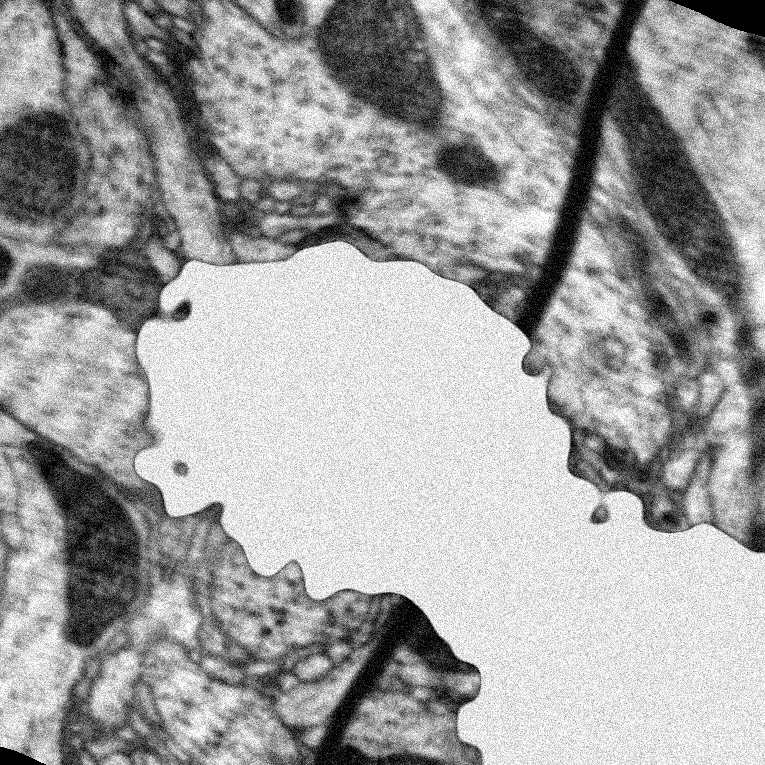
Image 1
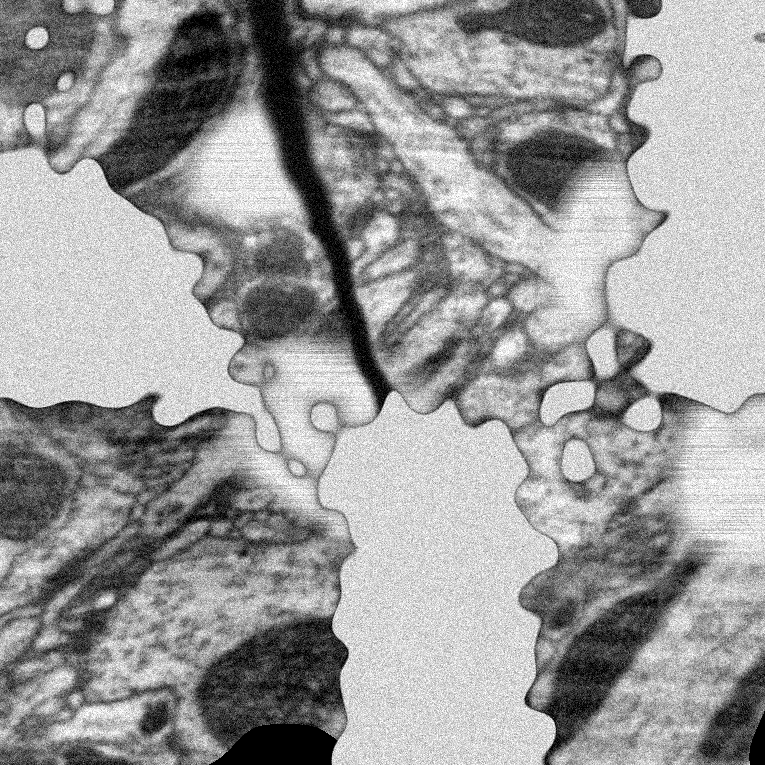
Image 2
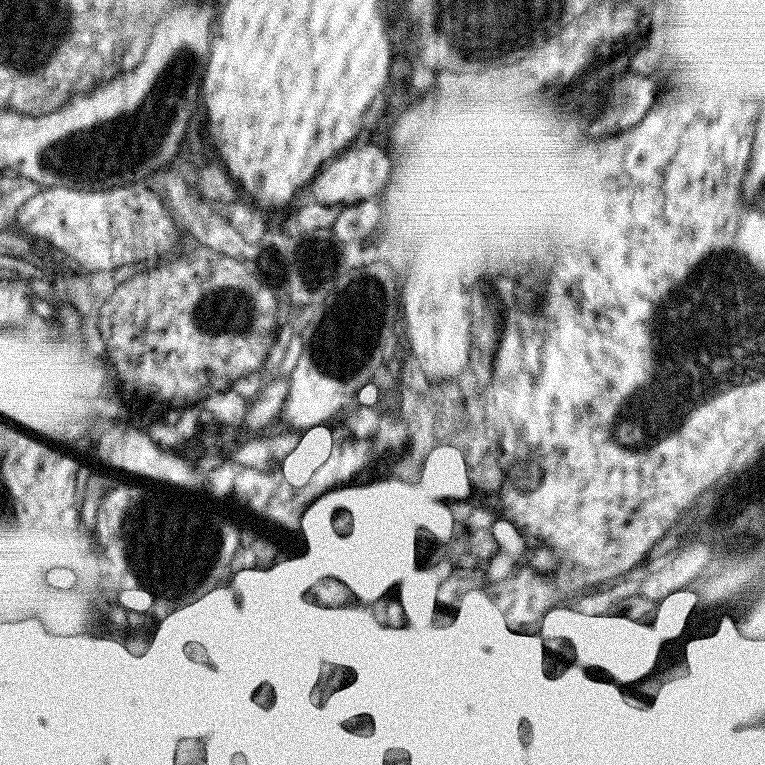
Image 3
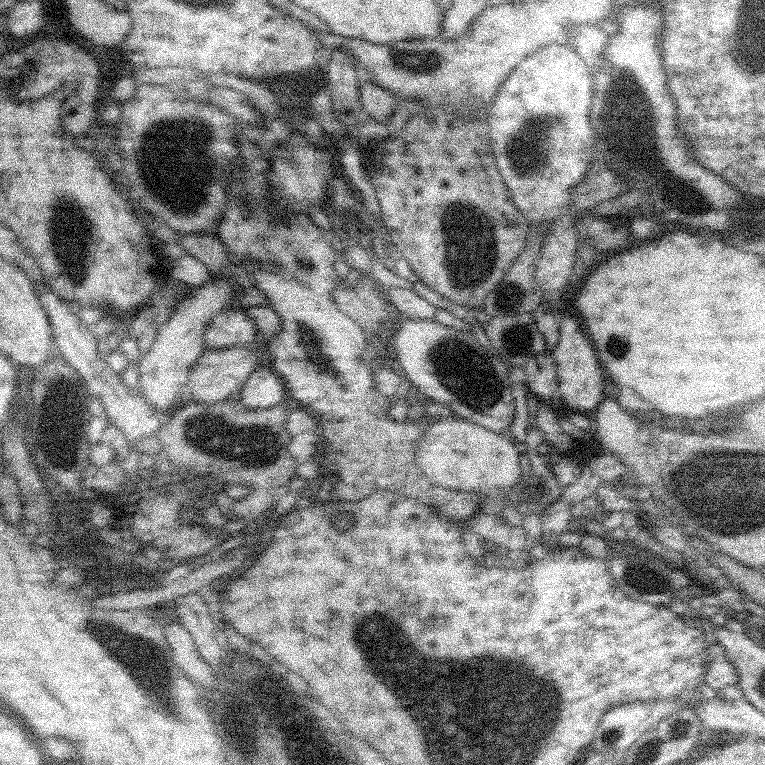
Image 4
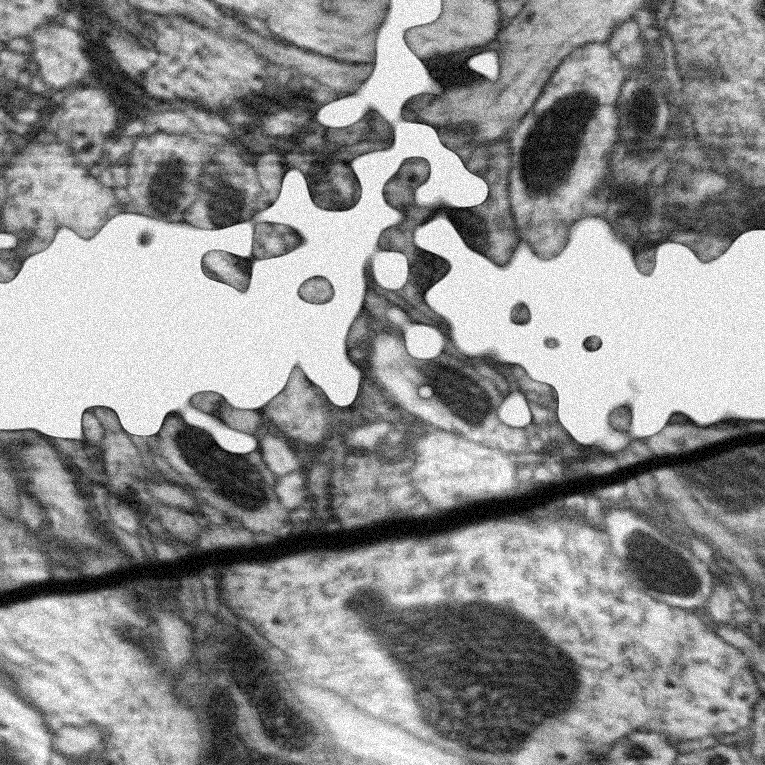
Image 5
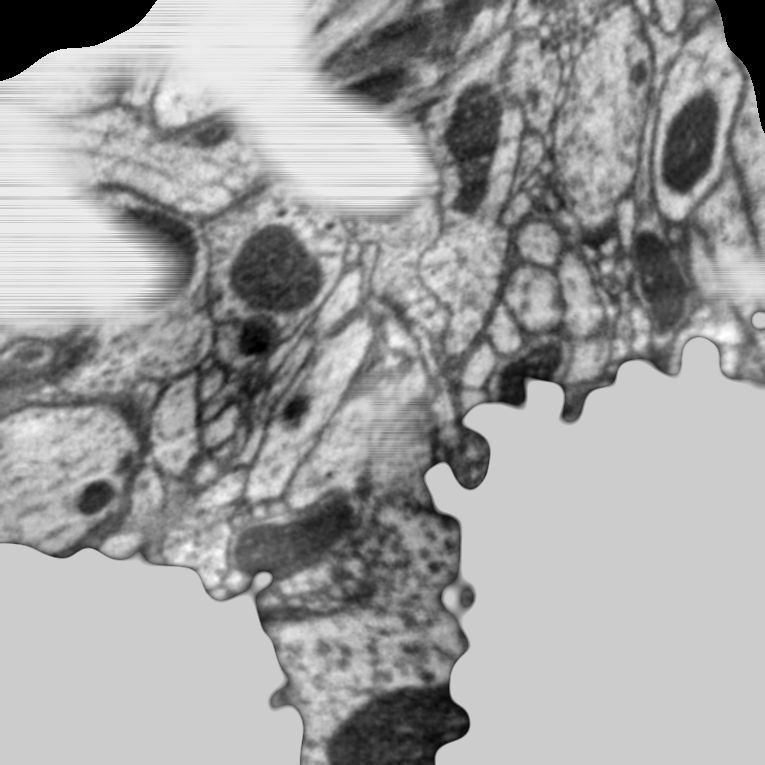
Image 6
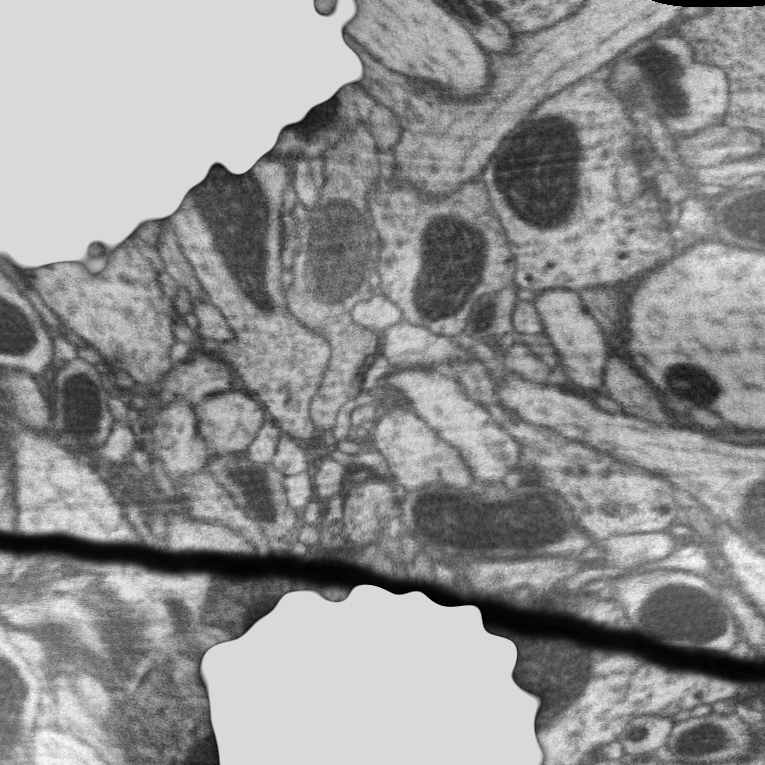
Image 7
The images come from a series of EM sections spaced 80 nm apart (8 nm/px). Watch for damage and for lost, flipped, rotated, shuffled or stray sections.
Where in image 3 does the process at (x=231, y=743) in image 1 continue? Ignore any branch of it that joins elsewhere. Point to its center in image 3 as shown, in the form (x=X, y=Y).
(x=1, y=303)

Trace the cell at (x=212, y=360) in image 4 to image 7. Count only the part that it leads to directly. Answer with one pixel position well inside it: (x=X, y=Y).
(x=230, y=421)

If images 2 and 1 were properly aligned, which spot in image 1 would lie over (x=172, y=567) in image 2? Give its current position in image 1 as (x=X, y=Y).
(x=223, y=139)

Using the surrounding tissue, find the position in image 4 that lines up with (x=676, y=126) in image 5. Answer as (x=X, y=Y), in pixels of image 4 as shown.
(x=670, y=140)

